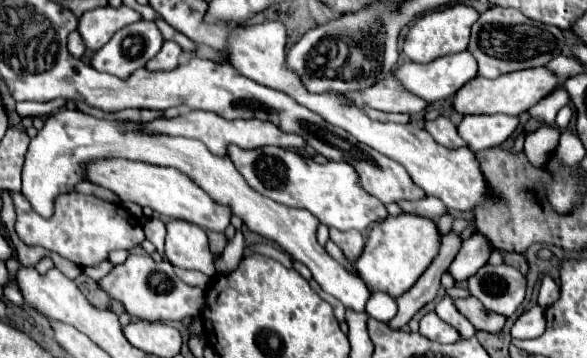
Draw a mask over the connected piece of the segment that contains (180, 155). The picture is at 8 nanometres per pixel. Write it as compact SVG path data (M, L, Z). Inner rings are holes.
M58 110L46 118L42 130L32 138L24 170L22 170L22 192L30 200L32 208L44 218L52 216L54 198L58 194L72 192L76 182L82 182L82 162L100 160L100 158L126 158L148 162L154 166L176 168L194 180L212 200L222 206L228 206L242 222L258 236L276 242L282 250L286 250L294 260L304 263L312 273L312 277L324 292L338 298L346 308L362 312L366 300L370 298L370 290L364 286L360 277L350 274L342 265L336 262L316 239L318 220L302 208L282 206L256 190L252 190L242 174L232 166L230 158L222 158L206 150L202 142L190 138L164 138L150 136L142 132L122 134L116 120L96 120L92 116L82 114L80 110Z

